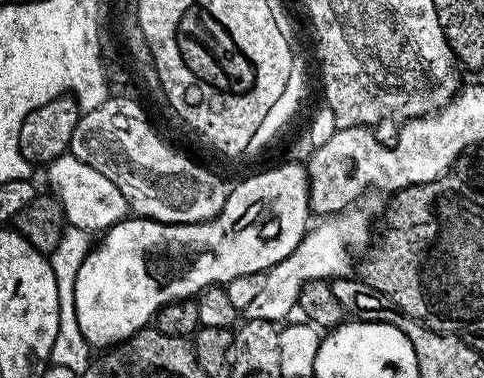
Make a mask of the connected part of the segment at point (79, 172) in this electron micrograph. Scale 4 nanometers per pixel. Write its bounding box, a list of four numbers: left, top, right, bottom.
[47,152,130,232]

